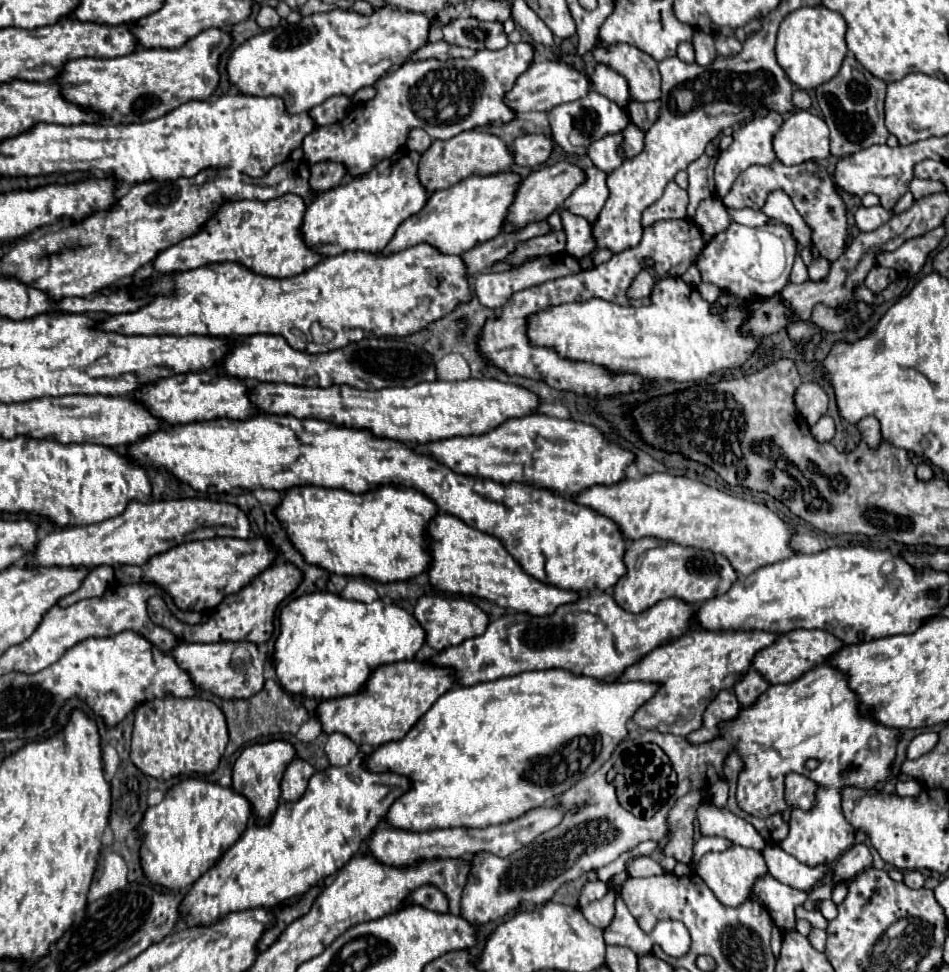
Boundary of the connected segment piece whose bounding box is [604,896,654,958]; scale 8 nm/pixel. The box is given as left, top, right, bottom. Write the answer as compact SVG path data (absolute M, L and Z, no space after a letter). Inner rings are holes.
M618 896L615 902L614 920L612 924L604 930L604 940L608 946L626 946L630 948L636 956L648 956L652 952L652 940L646 932L642 932L634 920L634 916L628 912L626 902L622 896Z

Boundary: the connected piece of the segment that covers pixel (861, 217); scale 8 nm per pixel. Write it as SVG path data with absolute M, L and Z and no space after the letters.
M880 204L878 206L872 206L872 208L858 208L858 212L856 212L856 226L862 230L862 232L872 232L872 230L876 230L878 226L882 226L884 222L888 222L890 220L890 212L888 210L884 210Z

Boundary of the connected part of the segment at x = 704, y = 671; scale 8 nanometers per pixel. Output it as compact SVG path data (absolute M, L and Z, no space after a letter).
M694 628L686 636L680 636L678 640L664 644L662 648L656 648L654 652L650 652L650 656L646 656L646 660L640 660L638 664L634 664L634 668L626 668L626 672L620 678L620 680L644 680L644 682L660 682L662 684L660 690L656 692L654 700L648 700L634 714L634 722L638 722L646 730L656 730L656 732L664 732L664 734L678 734L678 736L688 736L690 732L700 730L702 728L700 706L712 702L722 688L732 690L734 684L740 682L748 674L754 656L760 650L774 644L778 638L780 638L780 634L764 632L764 630L720 630L720 632L712 632L712 630L704 630L704 628Z

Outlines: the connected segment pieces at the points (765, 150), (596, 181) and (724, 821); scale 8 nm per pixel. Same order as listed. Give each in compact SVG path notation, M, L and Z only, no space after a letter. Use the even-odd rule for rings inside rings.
M768 112L768 116L764 118L754 118L738 128L734 128L732 132L732 138L734 142L730 144L728 150L720 152L718 154L718 162L716 162L716 168L714 168L714 180L716 180L716 192L720 198L726 196L726 192L732 188L734 180L750 166L754 164L772 164L776 160L774 156L774 150L772 150L772 138L774 134L778 132L778 128L782 126L782 116L778 112Z
M592 166L586 170L586 184L582 184L582 188L576 188L576 192L572 192L572 196L566 200L566 210L594 224L608 196L610 190L606 186L606 174Z
M710 800L702 802L698 808L698 822L700 822L700 832L708 836L722 836L728 838L732 844L744 846L744 848L754 848L754 850L764 850L766 842L762 836L758 836L756 828L742 820L740 816L732 814L728 808L718 808Z

